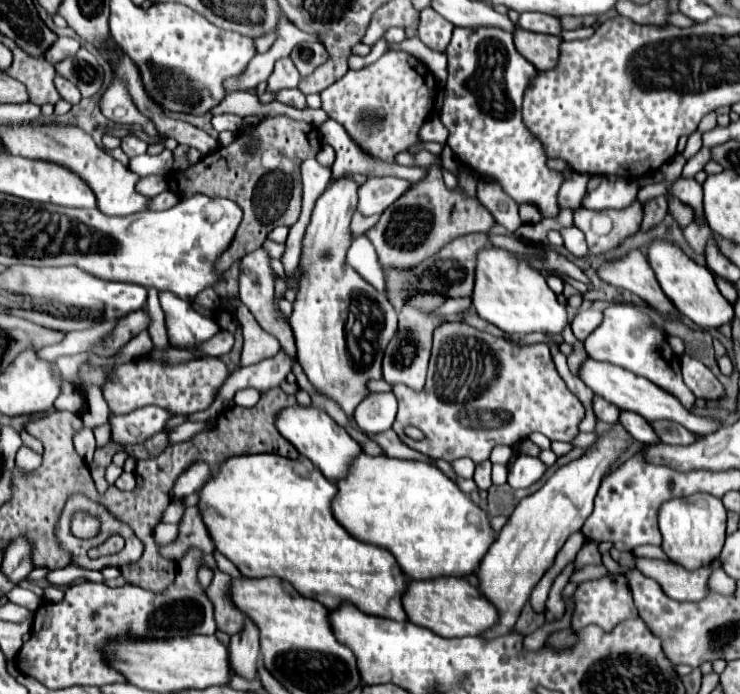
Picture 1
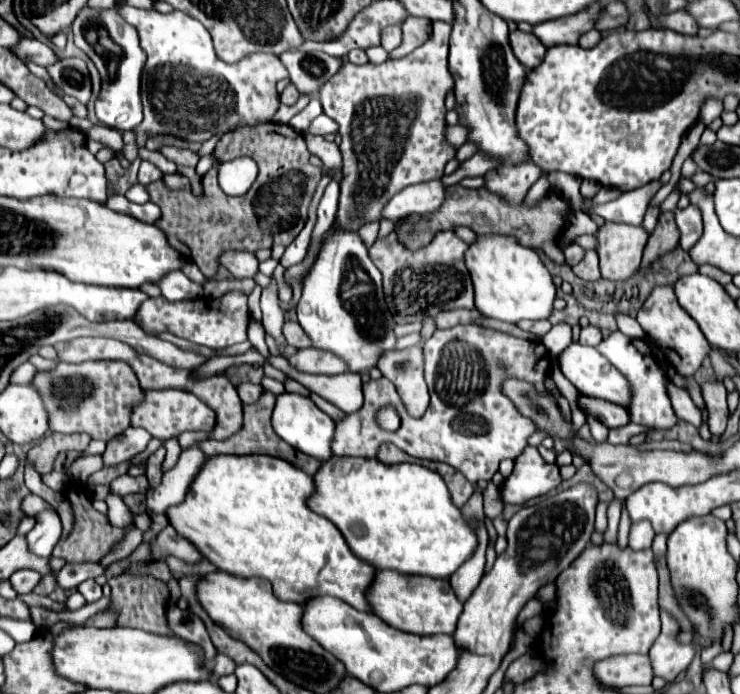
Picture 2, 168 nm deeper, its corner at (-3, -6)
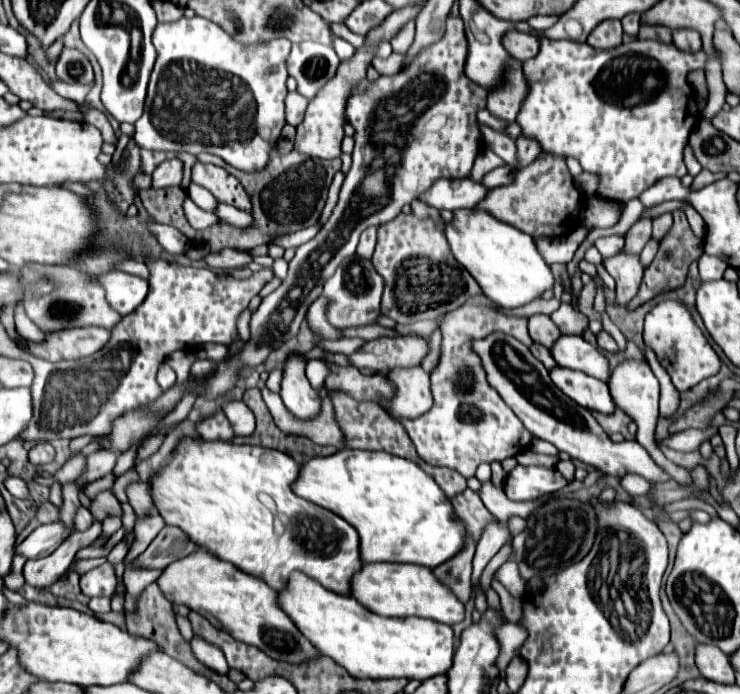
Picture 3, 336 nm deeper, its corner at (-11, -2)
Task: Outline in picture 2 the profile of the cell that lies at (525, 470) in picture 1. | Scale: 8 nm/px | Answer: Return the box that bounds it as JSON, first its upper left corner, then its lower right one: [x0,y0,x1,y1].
[502,447,562,505]

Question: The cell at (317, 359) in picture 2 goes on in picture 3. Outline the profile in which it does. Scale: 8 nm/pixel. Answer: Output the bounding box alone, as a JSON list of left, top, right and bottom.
[348,337,428,371]

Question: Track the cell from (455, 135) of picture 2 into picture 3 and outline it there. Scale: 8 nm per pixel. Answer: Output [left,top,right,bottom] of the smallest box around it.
[486,59,526,121]

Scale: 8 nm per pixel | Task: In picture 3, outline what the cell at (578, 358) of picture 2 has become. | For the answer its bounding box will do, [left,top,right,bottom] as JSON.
[552,335,610,383]

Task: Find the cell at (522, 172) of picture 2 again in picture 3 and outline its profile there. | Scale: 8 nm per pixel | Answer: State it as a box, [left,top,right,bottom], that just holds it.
[516,137,542,169]

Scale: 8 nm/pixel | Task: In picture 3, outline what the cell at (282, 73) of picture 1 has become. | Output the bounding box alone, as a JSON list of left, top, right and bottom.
[286,91,310,127]

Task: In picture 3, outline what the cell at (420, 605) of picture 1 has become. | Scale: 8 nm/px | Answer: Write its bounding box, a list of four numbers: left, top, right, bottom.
[352,563,466,625]

